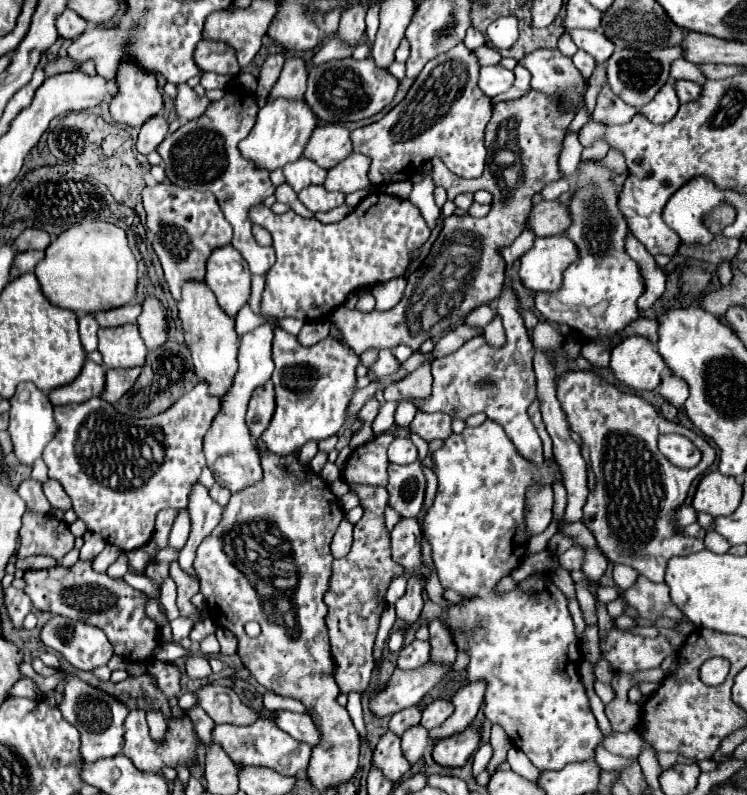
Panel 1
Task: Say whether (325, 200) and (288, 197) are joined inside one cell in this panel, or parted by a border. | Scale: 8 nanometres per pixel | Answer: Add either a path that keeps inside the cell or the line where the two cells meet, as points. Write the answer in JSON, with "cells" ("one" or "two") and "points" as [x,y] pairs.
{"cells":"two","points":[[297,193],[298,200],[300,200],[300,202],[304,204],[304,206],[308,208],[308,210],[310,210],[310,212],[315,213]]}

